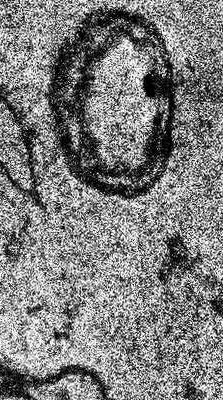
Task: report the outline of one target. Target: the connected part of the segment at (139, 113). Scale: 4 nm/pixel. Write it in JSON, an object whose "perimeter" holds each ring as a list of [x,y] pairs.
{"perimeter":[[[119,36],[112,44],[107,44],[103,48],[103,53],[91,64],[91,69],[87,72],[87,85],[83,88],[83,128],[87,131],[87,136],[91,139],[91,148],[95,151],[95,156],[107,168],[116,168],[119,172],[135,172],[138,168],[143,168],[147,164],[147,159],[151,156],[151,147],[155,144],[155,131],[159,128],[159,96],[151,89],[151,75],[155,72],[155,64],[151,61],[151,56],[134,40],[131,36]]]}

